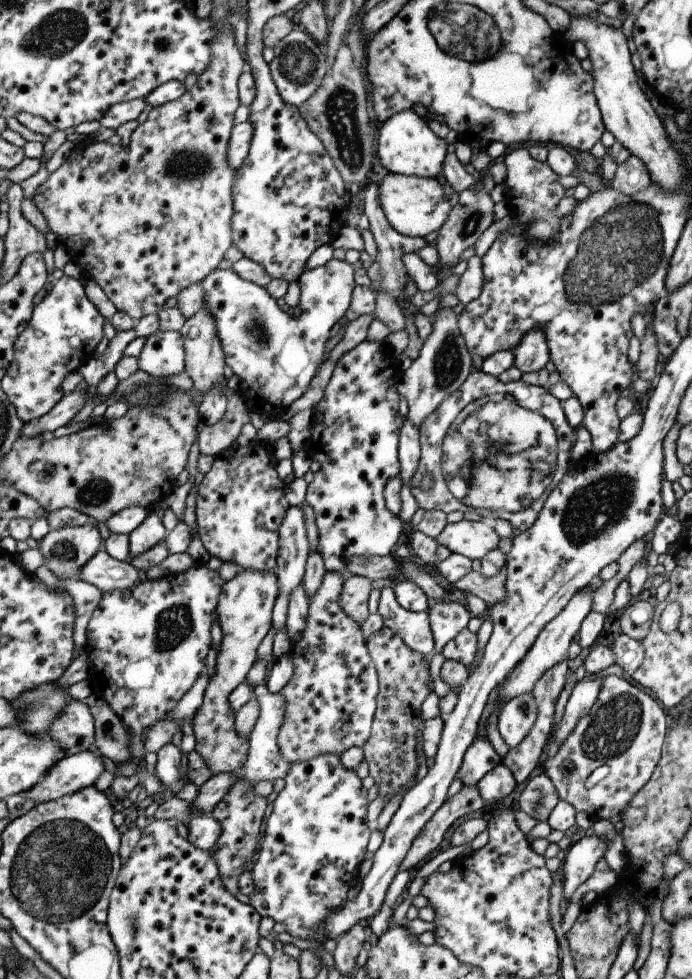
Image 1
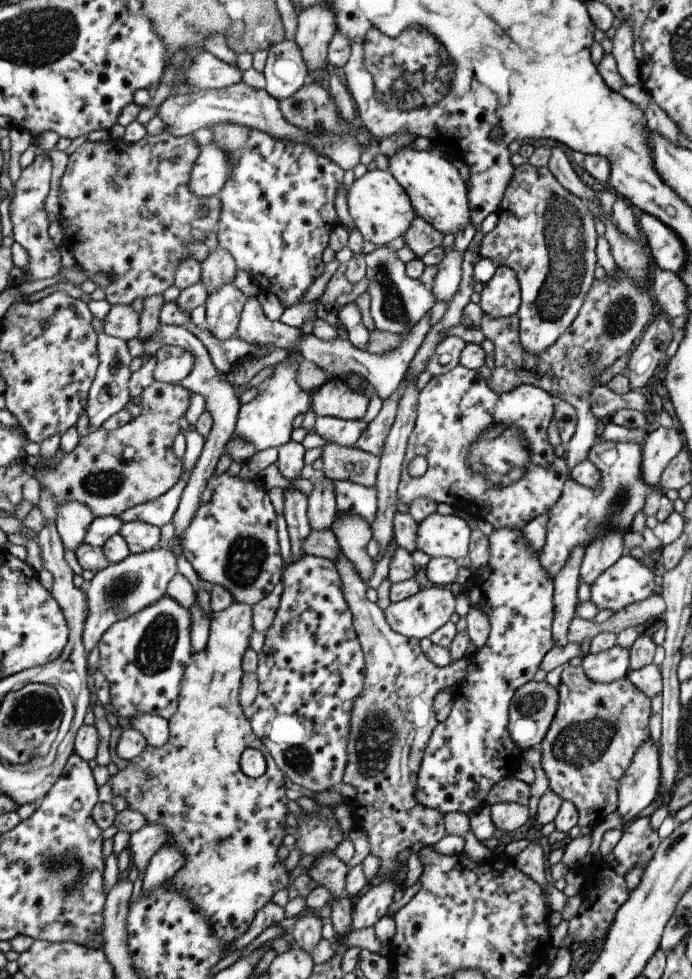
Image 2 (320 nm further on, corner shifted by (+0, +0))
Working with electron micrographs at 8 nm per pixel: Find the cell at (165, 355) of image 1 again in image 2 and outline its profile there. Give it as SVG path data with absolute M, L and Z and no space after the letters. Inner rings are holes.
M162 346L154 357L152 377L155 381L172 385L181 384L194 363L194 356L179 346Z

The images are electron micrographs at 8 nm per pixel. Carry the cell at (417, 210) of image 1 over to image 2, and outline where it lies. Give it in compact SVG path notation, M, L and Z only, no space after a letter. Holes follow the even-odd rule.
M372 166L360 177L353 179L351 187L346 190L346 206L354 227L360 232L364 241L383 247L393 238L406 231L415 213L407 193L394 180L389 171L381 171Z

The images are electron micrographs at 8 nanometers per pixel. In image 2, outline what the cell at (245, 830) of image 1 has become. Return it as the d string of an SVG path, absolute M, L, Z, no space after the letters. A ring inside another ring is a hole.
M232 603L225 608L225 610L210 613L210 623L208 628L208 639L206 645L196 653L192 653L191 658L188 660L186 667L183 671L182 679L179 683L179 692L176 700L175 712L166 720L168 726L168 737L163 746L155 748L154 746L146 745L146 747L131 760L127 761L127 765L115 772L108 778L108 785L111 788L112 796L121 796L127 803L126 808L132 811L137 811L149 825L159 825L166 829L166 846L179 848L180 852L184 855L183 866L168 878L168 883L164 886L167 891L182 893L187 900L191 901L194 909L206 920L208 927L211 929L215 938L221 943L231 943L240 937L251 924L255 913L265 904L271 902L271 896L281 890L281 888L288 888L289 873L286 870L284 864L278 863L277 849L281 845L281 840L286 833L283 831L288 821L291 821L291 816L287 811L287 802L289 801L285 797L285 786L283 780L285 775L277 768L275 762L271 758L269 751L261 744L261 741L254 735L251 730L249 721L243 715L242 708L238 703L238 690L240 680L242 677L242 670L240 667L242 656L244 652L249 648L247 637L252 631L251 626L251 613L252 606L244 604ZM247 747L256 748L261 752L266 762L265 772L258 777L249 778L245 776L239 768L240 754Z

